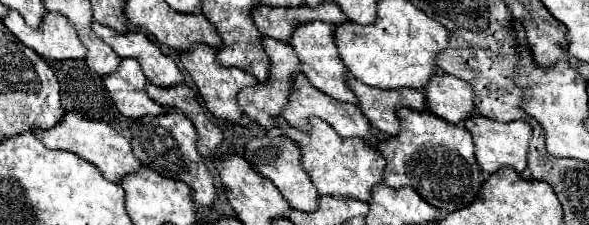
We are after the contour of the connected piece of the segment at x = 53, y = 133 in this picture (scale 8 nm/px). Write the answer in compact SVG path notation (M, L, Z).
M67 111L61 119L59 125L51 127L51 129L45 129L45 131L33 131L33 135L47 147L47 149L53 149L53 151L69 151L69 153L75 153L79 155L81 159L89 161L91 165L95 165L101 175L113 183L119 183L123 179L123 175L127 173L135 173L141 163L133 157L133 151L131 151L131 143L119 135L117 131L113 131L107 123L101 123L101 121L91 121L91 119L85 119L81 117L79 113L73 113L73 111Z

